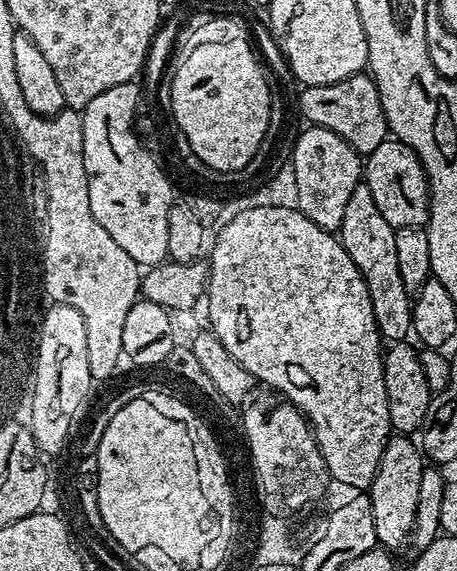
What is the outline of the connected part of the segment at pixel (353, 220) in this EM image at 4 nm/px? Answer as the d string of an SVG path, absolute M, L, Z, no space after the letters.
M360 182L349 194L349 203L345 206L345 218L343 225L337 229L347 253L353 258L355 265L361 270L369 286L371 301L375 304L375 321L379 327L380 337L387 342L403 342L412 335L411 310L409 307L409 293L405 282L401 282L401 266L397 266L397 238L395 229L389 222L385 222L385 214L377 210L377 202L373 200L373 194L369 192L366 182Z

